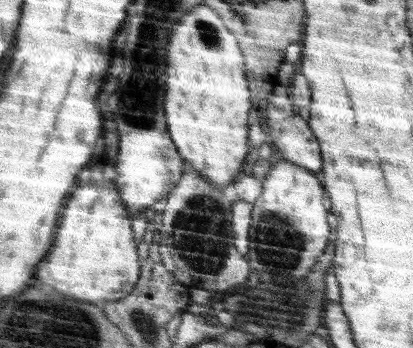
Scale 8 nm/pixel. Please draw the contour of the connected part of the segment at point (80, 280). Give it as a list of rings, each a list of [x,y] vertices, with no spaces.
[[[85,168],[78,178],[79,185],[63,209],[62,223],[59,224],[59,232],[55,236],[55,248],[51,248],[51,256],[47,256],[49,262],[39,264],[39,282],[49,284],[51,290],[84,302],[102,304],[125,299],[138,286],[139,279],[143,278],[145,261],[143,256],[139,256],[139,244],[135,244],[133,240],[133,214],[127,212],[123,200],[119,198],[114,180],[107,180],[107,176],[103,176],[103,168]]]

